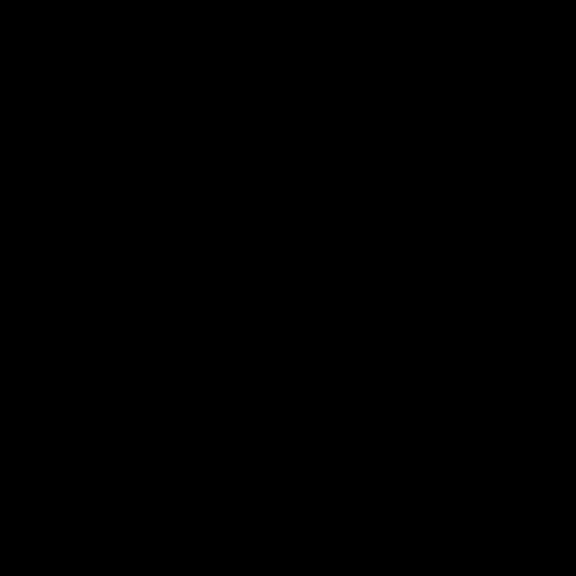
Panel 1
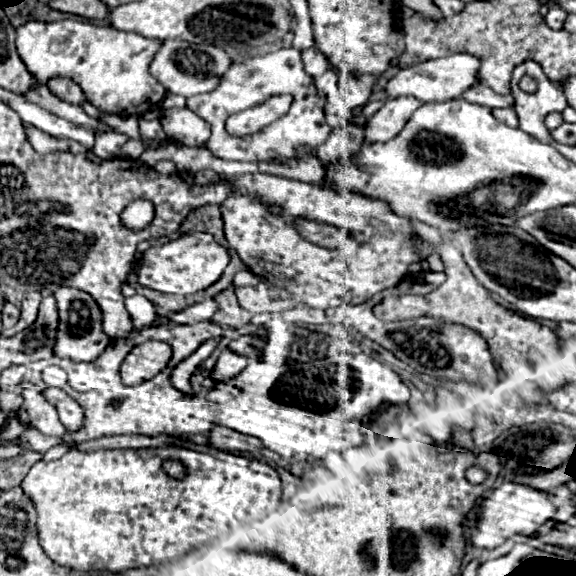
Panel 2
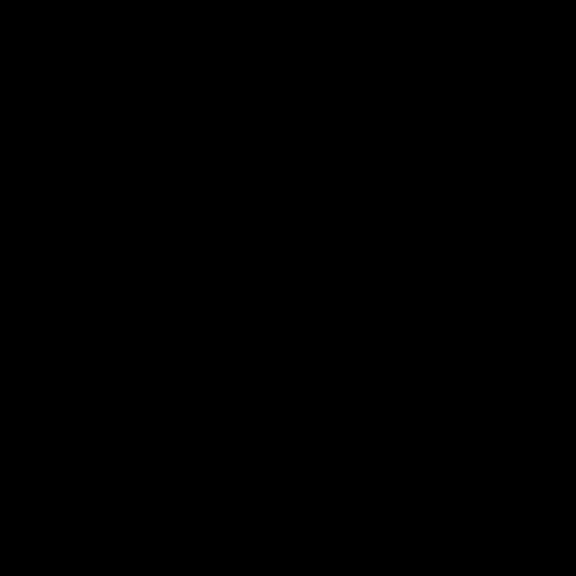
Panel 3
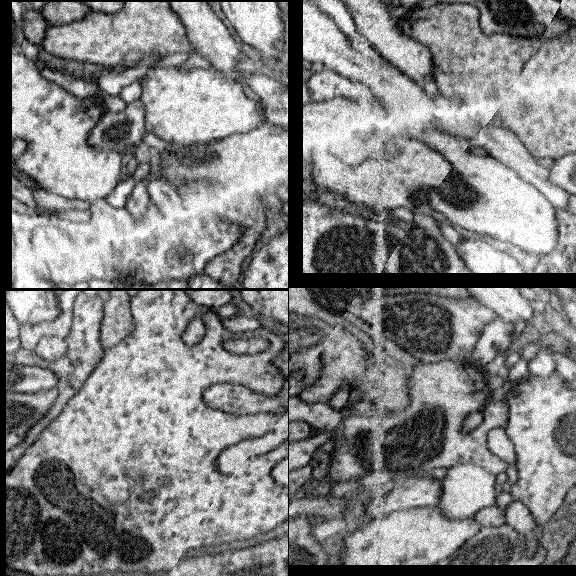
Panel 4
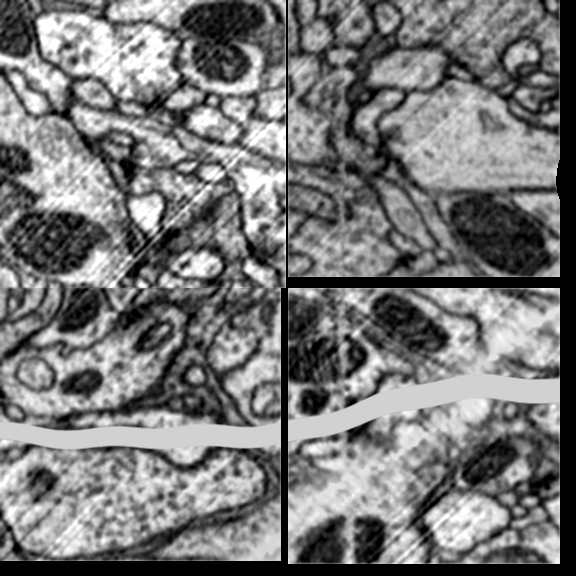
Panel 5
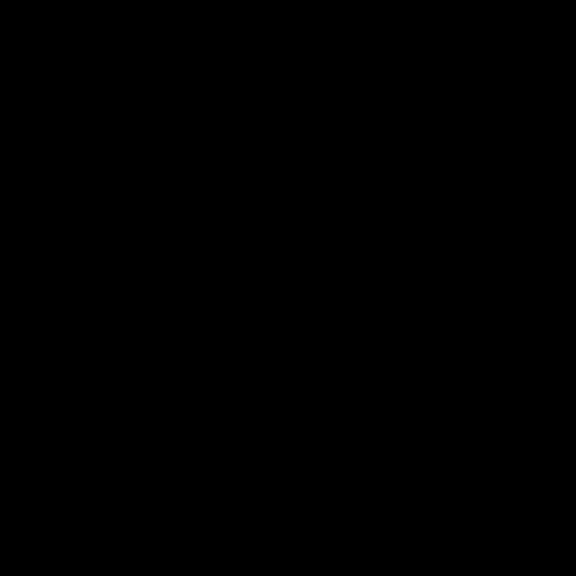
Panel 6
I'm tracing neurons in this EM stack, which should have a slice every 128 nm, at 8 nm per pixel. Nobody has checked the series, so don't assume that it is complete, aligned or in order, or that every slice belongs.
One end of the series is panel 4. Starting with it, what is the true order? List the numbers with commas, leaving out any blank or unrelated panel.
4, 5, 2

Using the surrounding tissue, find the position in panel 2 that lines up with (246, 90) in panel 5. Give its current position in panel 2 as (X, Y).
(233, 96)

